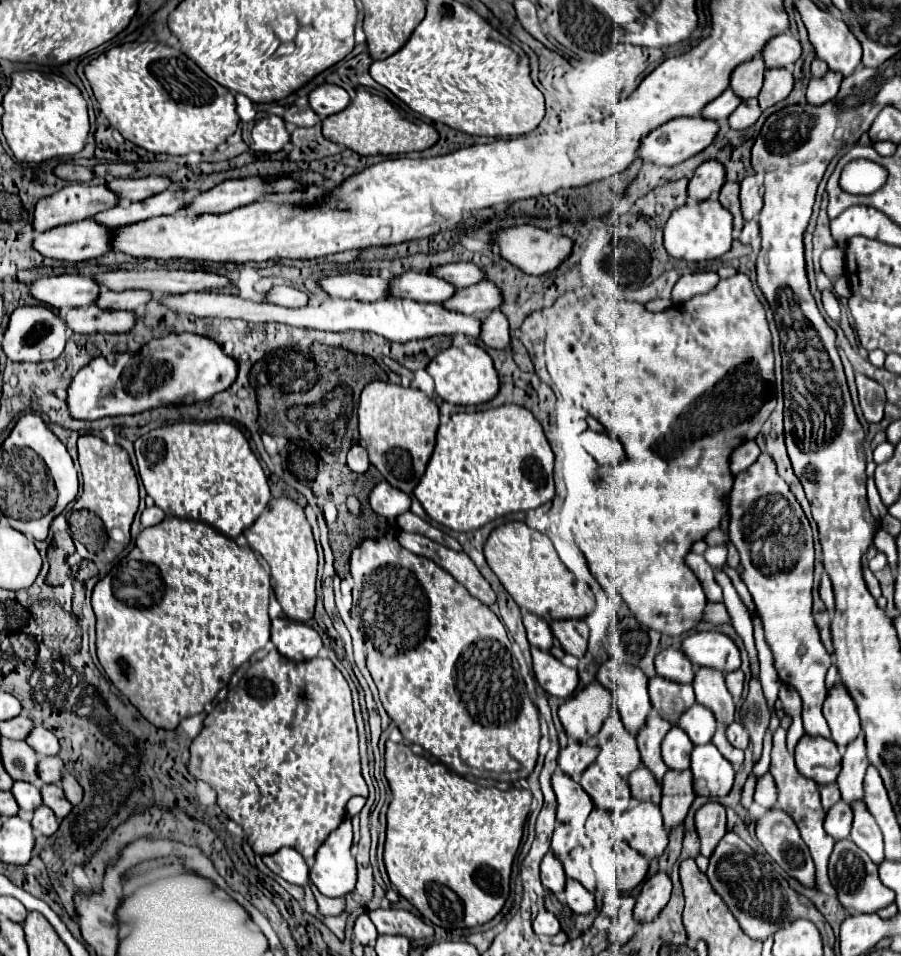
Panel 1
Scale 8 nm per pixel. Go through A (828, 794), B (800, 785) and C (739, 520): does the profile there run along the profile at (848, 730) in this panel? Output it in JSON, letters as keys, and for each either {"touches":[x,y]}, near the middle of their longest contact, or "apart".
{"A":"apart","B":"apart","C":{"touches":[823,714]}}

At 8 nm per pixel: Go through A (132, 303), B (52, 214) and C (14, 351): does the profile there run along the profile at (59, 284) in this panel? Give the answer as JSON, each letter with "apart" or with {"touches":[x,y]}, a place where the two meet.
{"A":{"touches":[97,296]},"B":"apart","C":{"touches":[49,307]}}

